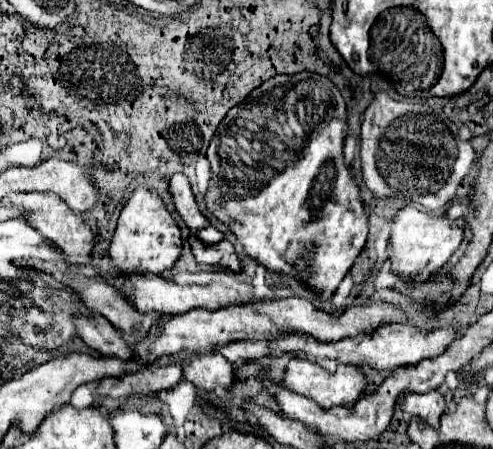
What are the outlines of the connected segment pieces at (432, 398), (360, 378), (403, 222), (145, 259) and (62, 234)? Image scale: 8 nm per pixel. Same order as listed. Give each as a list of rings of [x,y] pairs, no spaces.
[[[437,390],[427,394],[405,394],[399,404],[403,412],[421,418],[431,428],[439,428],[439,420],[445,414],[445,400]]]
[[[293,358],[287,368],[285,368],[285,374],[283,374],[283,380],[281,384],[295,392],[295,394],[301,394],[301,396],[307,396],[311,398],[313,402],[317,402],[321,408],[333,408],[333,406],[353,406],[357,402],[357,398],[365,392],[365,386],[367,386],[367,380],[365,376],[359,372],[357,366],[337,366],[337,370],[331,374],[327,372],[325,368],[319,368],[319,364],[311,364],[309,360],[303,360],[303,358]]]
[[[405,206],[401,208],[393,218],[391,218],[391,234],[389,234],[389,244],[391,244],[391,272],[405,282],[425,282],[429,280],[437,268],[441,268],[445,262],[451,260],[453,252],[461,246],[463,242],[463,226],[459,220],[449,220],[445,214],[443,216],[433,216],[419,212],[417,208]]]
[[[139,186],[131,200],[125,204],[121,210],[117,230],[111,238],[109,246],[109,258],[117,272],[121,276],[131,276],[131,274],[151,274],[151,276],[161,276],[165,270],[171,270],[173,264],[177,262],[181,254],[183,242],[181,242],[181,232],[171,218],[171,214],[165,210],[161,198],[147,190],[145,186]]]
[[[41,192],[11,194],[9,198],[1,200],[1,206],[25,208],[27,214],[21,214],[19,218],[25,220],[29,226],[33,226],[55,248],[59,248],[65,254],[65,262],[67,264],[75,264],[75,266],[87,266],[89,264],[91,250],[93,250],[93,230],[71,208],[65,208],[65,202],[57,200],[57,196],[53,196],[53,194],[41,194]]]

